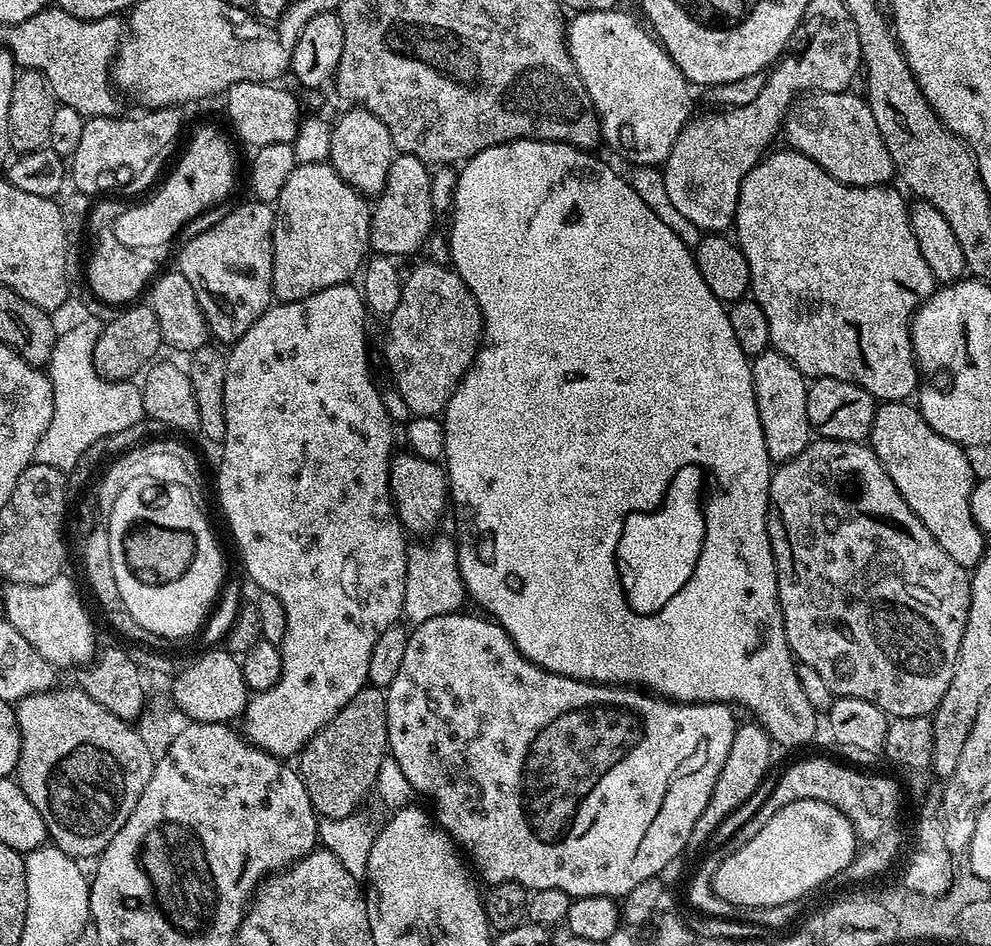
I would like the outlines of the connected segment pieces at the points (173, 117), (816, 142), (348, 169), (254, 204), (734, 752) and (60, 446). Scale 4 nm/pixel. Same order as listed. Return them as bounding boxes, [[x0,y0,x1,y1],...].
[[70,107,184,198],[782,90,896,188],[327,106,394,198],[178,198,276,346],[688,722,774,848],[34,316,145,474]]

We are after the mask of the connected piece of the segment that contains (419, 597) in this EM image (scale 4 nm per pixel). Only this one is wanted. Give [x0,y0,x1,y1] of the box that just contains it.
[402,534,466,626]

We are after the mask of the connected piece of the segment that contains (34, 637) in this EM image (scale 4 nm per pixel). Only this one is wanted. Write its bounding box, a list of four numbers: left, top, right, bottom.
[3,574,98,670]

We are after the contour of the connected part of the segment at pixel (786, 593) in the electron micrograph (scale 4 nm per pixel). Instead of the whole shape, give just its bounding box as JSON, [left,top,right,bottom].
[768,438,972,718]

